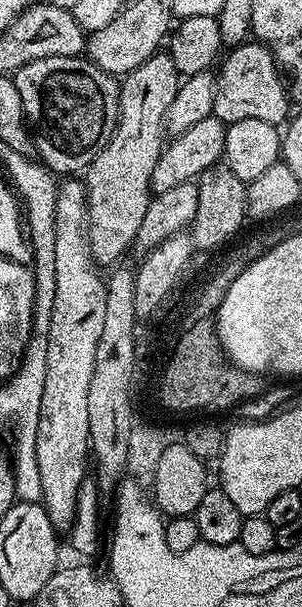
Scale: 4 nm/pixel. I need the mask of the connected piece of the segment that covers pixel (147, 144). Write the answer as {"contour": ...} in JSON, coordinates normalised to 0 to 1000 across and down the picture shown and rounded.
{"contour":[[[520,84],[470,109],[457,109],[394,133],[394,193],[384,198],[377,221],[364,234],[341,242],[285,275],[272,295],[288,313],[291,400],[308,409],[308,427],[328,437],[354,438],[387,433],[417,412],[430,412],[454,389],[457,374],[483,353],[503,325],[500,290],[517,267],[543,242],[543,222],[563,170],[576,168],[576,155],[589,155],[603,137],[596,117],[576,109],[566,91],[553,84]]]}

